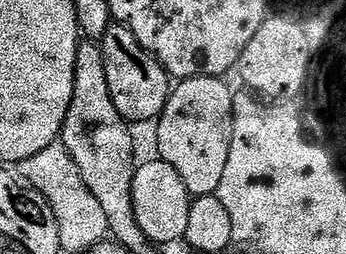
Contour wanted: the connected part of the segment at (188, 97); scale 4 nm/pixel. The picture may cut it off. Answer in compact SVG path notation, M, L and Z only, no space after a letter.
M223 77L218 78L185 78L177 81L171 87L168 99L166 100L166 108L161 112L158 121L155 123L156 129L156 150L159 161L170 164L170 168L174 168L174 172L178 172L178 176L182 176L182 184L186 184L189 195L199 196L201 194L216 194L222 184L222 176L226 172L226 160L230 157L230 144L232 143L232 100L234 97L234 90L224 83Z

